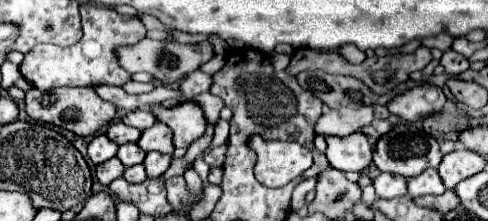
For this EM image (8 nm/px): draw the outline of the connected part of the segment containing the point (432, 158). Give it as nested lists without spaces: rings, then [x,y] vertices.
[[[398,124],[388,134],[384,134],[376,146],[374,146],[374,164],[380,172],[400,174],[404,178],[412,178],[422,174],[426,168],[438,168],[442,160],[442,152],[438,148],[438,142],[426,134],[416,124]]]

